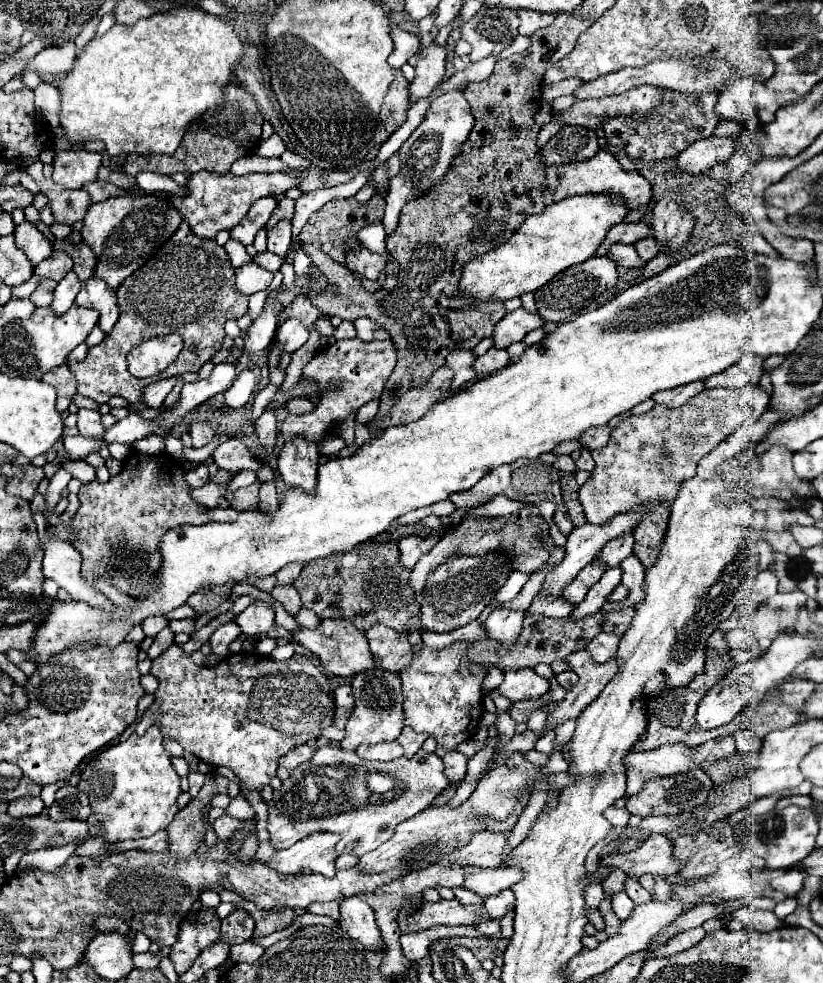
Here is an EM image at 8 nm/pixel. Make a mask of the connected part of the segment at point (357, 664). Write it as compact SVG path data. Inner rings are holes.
M324 619L324 621L320 621L320 625L316 629L298 627L296 631L292 631L292 641L298 643L298 645L302 645L304 649L312 651L318 659L322 659L320 663L332 675L352 677L354 673L360 673L364 669L376 667L376 663L372 659L372 653L368 649L368 641L366 641L364 633L360 633L356 629L356 625L352 625L352 621L344 621L344 619Z

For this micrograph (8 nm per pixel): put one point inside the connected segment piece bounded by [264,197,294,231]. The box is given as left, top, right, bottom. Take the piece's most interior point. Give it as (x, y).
(285, 208)

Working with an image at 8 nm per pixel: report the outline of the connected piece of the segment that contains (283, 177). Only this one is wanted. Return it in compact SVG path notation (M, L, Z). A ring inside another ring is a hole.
M208 171L194 173L186 185L186 195L168 195L172 205L180 209L180 215L190 225L192 233L198 237L214 239L218 231L234 229L242 217L250 211L256 199L268 197L272 193L284 193L290 187L298 187L294 173L252 173L252 175L216 175Z

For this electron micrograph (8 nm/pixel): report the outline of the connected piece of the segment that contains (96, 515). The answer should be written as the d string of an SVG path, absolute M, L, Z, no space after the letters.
M132 451L130 457L126 459L124 469L118 475L112 475L106 483L100 483L98 479L94 479L92 483L82 485L78 493L80 509L76 511L76 515L68 523L60 521L58 525L48 525L46 533L62 541L70 541L70 535L78 537L78 541L74 541L72 545L82 555L82 577L86 585L94 587L96 581L106 579L106 581L112 581L112 585L118 587L122 593L136 599L144 599L144 597L150 597L150 593L154 591L154 581L158 577L158 569L162 561L162 555L158 549L160 537L172 527L178 527L184 523L204 525L210 521L208 507L194 501L190 491L192 489L186 481L186 471L178 461L166 455L146 455L140 451Z

